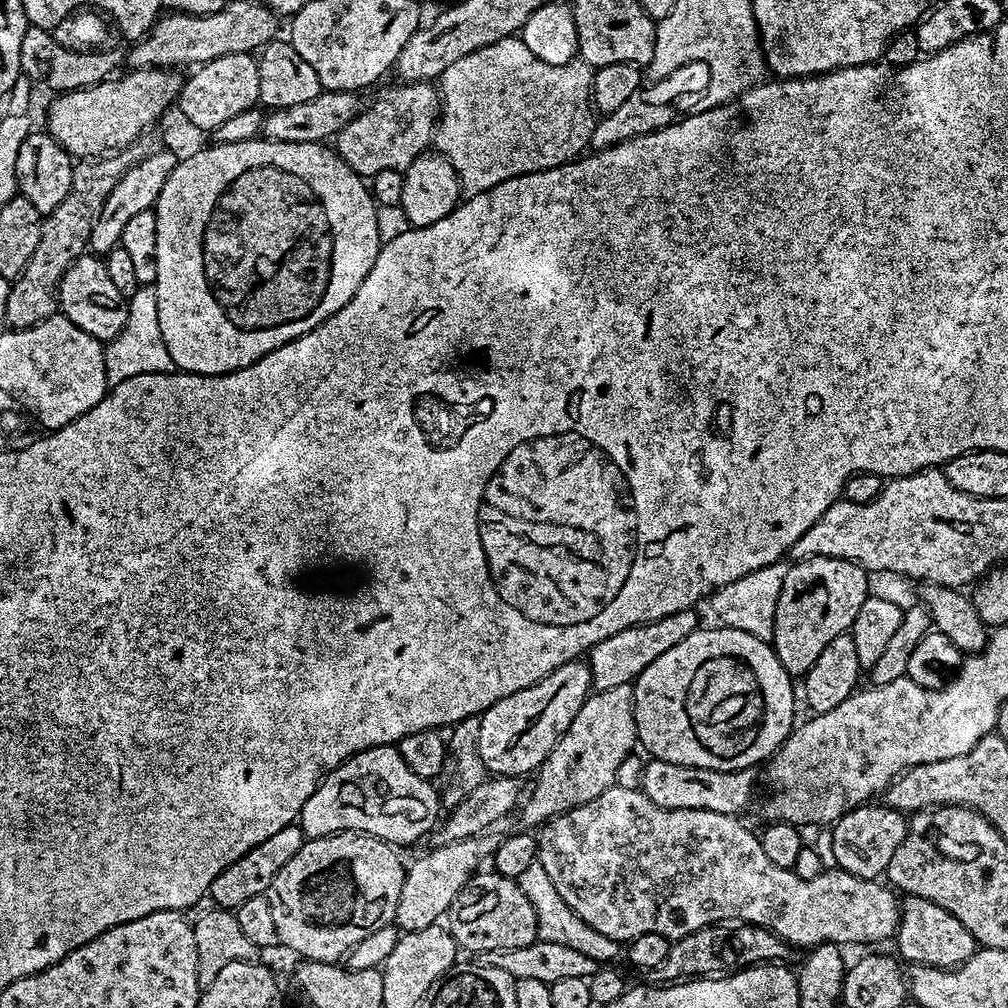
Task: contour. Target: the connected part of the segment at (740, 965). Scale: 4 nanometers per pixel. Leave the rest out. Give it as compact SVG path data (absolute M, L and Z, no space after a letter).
M721 922L711 924L702 930L694 930L694 934L686 934L680 940L669 943L666 962L662 966L651 969L653 981L661 985L676 984L682 980L693 978L715 978L731 976L757 964L770 964L783 961L783 956L790 951L789 945L770 930L759 928L757 924L743 922Z

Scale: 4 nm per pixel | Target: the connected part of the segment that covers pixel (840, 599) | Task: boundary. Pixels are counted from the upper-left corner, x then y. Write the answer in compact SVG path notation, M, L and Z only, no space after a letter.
M829 556L797 560L789 567L770 641L789 676L803 678L829 642L851 629L858 610L862 610L862 602L870 595L868 579L869 573L860 564Z

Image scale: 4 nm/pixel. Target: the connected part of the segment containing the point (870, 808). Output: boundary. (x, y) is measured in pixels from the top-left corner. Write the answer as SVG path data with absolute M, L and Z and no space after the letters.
M865 802L850 809L847 814L841 816L835 824L831 825L832 832L832 856L836 859L835 867L841 872L849 872L855 876L861 876L867 880L883 877L890 866L890 858L894 858L894 850L902 846L902 842L908 837L908 820L905 813L889 808L880 802Z

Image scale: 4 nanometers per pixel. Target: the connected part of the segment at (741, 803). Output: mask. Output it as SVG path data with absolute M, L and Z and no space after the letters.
M652 758L644 765L639 789L650 798L650 802L670 810L714 810L718 814L736 816L752 800L752 791L756 788L754 773L752 768L723 772Z

